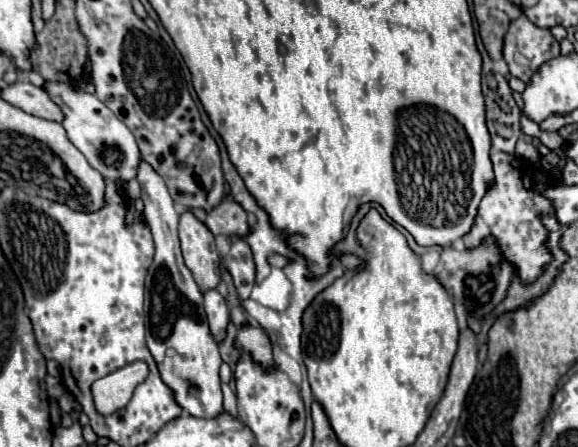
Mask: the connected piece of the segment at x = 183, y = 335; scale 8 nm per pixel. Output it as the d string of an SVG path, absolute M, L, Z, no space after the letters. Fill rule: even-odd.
M147 163L139 165L137 181L141 185L141 197L145 203L145 219L151 227L155 239L155 259L149 267L145 279L145 327L147 327L147 345L155 363L159 367L161 379L173 389L175 401L183 411L193 417L213 419L225 413L223 391L219 381L221 355L217 343L211 339L207 315L203 309L203 293L191 277L191 271L185 267L181 257L181 247L177 239L179 211L167 195L167 187Z

